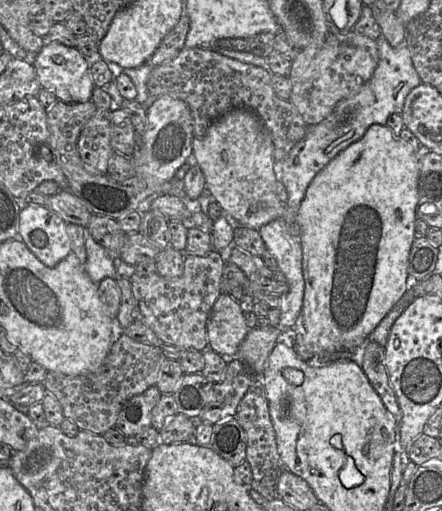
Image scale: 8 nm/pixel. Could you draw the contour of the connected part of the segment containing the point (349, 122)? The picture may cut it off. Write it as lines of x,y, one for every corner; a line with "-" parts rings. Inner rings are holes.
382,36
377,40
377,44
379,60
372,77
357,93
340,101
323,121
316,125
309,125
303,139
291,149
285,160
277,164
279,178
288,195
285,205
290,212
290,220
294,220
307,188
318,172
350,144
361,139
371,125
386,125
390,115
401,114
406,96
413,88
422,83
405,44
394,48

